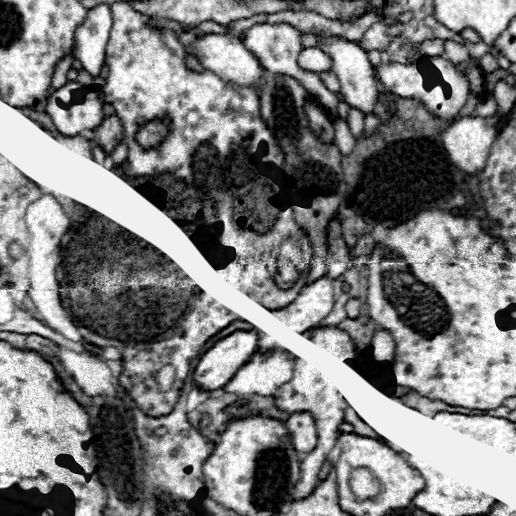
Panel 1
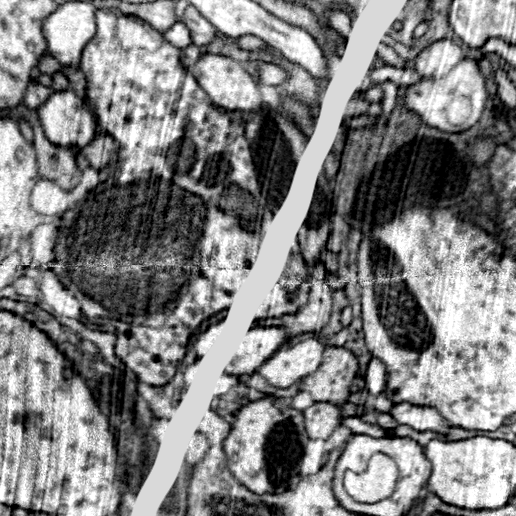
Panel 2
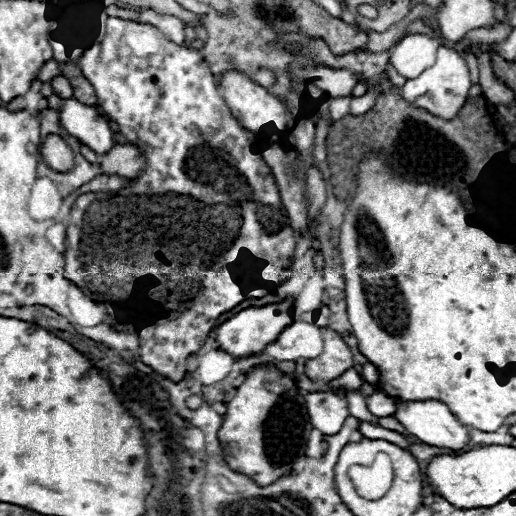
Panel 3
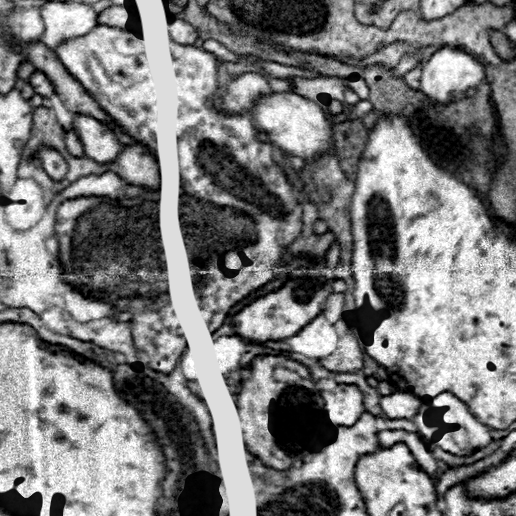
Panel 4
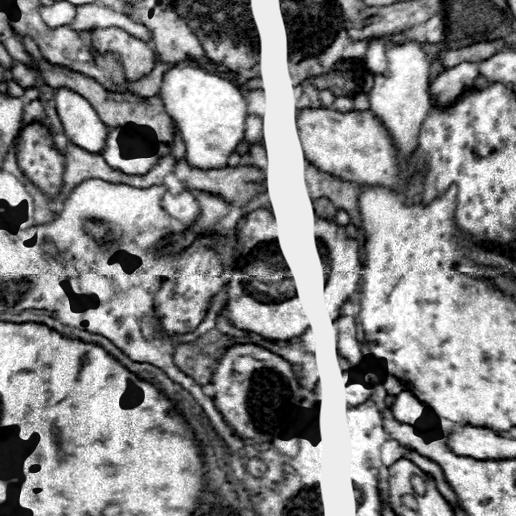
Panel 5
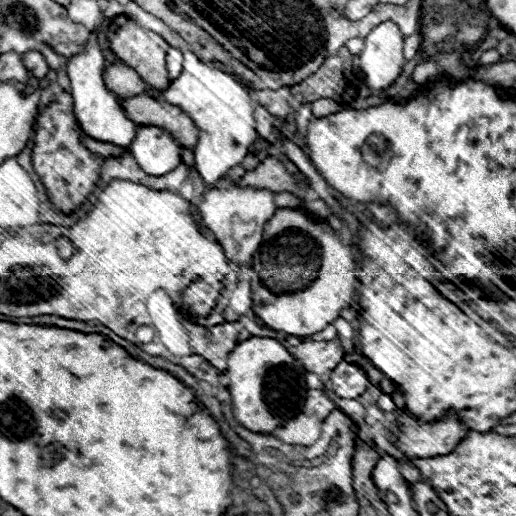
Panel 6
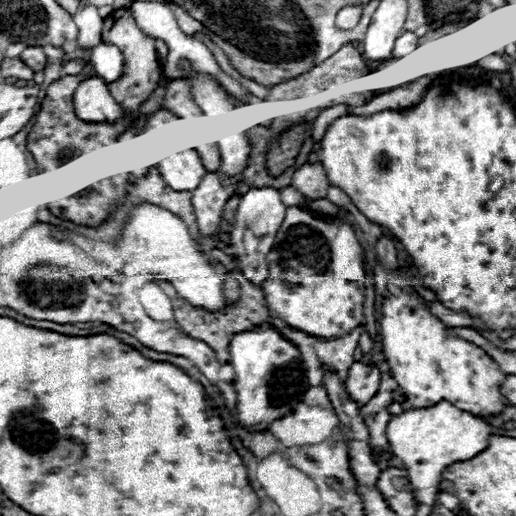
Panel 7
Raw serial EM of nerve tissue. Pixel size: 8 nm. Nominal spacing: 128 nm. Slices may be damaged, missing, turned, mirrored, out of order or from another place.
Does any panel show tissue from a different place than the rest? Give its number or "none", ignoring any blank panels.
none

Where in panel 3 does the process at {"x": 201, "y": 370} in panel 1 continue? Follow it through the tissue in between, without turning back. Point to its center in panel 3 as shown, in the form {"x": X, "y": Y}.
{"x": 251, "y": 331}

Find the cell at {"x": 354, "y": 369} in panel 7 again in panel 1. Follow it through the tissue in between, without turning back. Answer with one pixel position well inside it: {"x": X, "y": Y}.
{"x": 301, "y": 428}

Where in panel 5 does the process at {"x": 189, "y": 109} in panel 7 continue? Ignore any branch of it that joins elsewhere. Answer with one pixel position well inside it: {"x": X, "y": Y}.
{"x": 149, "y": 118}

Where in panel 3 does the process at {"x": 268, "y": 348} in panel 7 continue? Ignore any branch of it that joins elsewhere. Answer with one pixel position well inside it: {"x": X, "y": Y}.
{"x": 264, "y": 434}

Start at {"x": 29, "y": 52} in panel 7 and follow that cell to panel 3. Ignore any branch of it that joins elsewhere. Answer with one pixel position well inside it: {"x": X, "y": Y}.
{"x": 62, "y": 87}

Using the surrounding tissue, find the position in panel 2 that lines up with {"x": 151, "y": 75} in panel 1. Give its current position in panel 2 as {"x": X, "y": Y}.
{"x": 132, "y": 82}

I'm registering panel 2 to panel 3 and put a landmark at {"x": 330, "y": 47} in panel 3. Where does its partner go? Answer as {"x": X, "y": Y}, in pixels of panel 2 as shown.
{"x": 321, "y": 45}

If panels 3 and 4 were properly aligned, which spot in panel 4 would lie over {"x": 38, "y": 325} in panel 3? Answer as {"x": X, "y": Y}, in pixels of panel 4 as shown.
{"x": 23, "y": 328}

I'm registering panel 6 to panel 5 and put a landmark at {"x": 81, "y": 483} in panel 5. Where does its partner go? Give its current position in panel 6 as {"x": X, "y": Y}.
{"x": 100, "y": 480}

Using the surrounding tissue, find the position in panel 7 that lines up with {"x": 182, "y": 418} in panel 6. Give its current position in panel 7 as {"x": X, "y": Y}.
{"x": 183, "y": 423}

